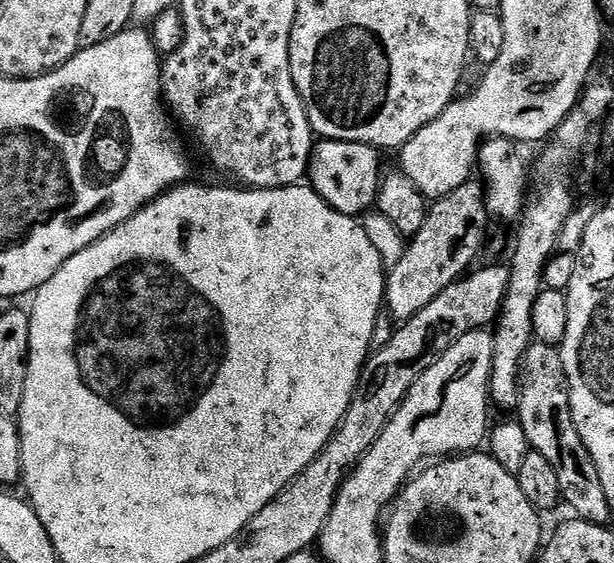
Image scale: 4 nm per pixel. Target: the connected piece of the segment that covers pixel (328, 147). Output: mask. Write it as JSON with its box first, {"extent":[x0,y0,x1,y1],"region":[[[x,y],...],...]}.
{"extent":[309,140,381,218],"region":[[[320,140],[311,155],[309,166],[310,188],[319,193],[321,199],[328,201],[337,212],[358,218],[360,215],[366,214],[376,204],[376,193],[379,190],[381,178],[379,157],[381,157],[380,150],[373,149],[370,145],[362,145],[356,141]]]}

